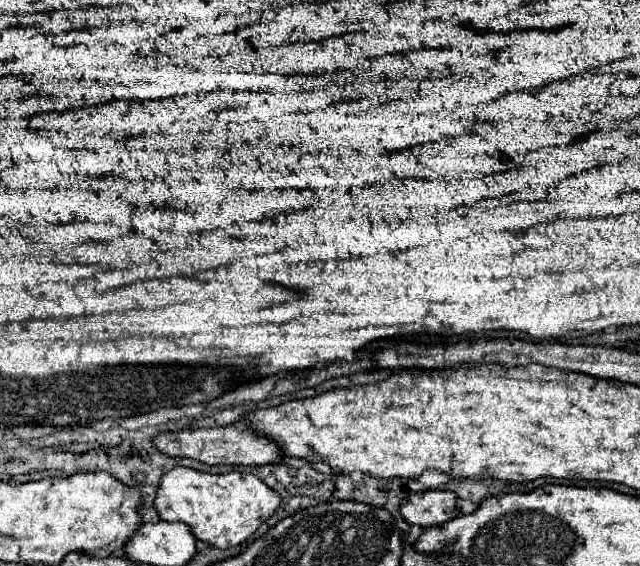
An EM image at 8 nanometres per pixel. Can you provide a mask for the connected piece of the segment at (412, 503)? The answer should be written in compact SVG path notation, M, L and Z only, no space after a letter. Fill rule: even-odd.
M424 490L400 504L400 514L418 526L440 526L458 514L458 496L450 490Z

